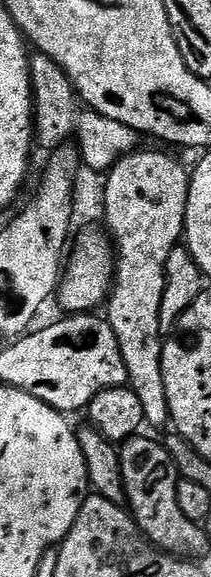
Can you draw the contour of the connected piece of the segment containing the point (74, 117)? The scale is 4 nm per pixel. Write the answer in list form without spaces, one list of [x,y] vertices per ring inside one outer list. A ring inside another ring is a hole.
[[[39,54],[31,60],[31,82],[35,100],[36,141],[48,151],[57,150],[69,142],[68,137],[76,131],[80,141],[80,155],[85,164],[95,168],[110,167],[118,158],[129,157],[139,150],[140,133],[120,121],[112,121],[106,116],[86,109],[82,103],[74,82],[65,70],[52,58]],[[82,108],[82,109],[81,109]]]

